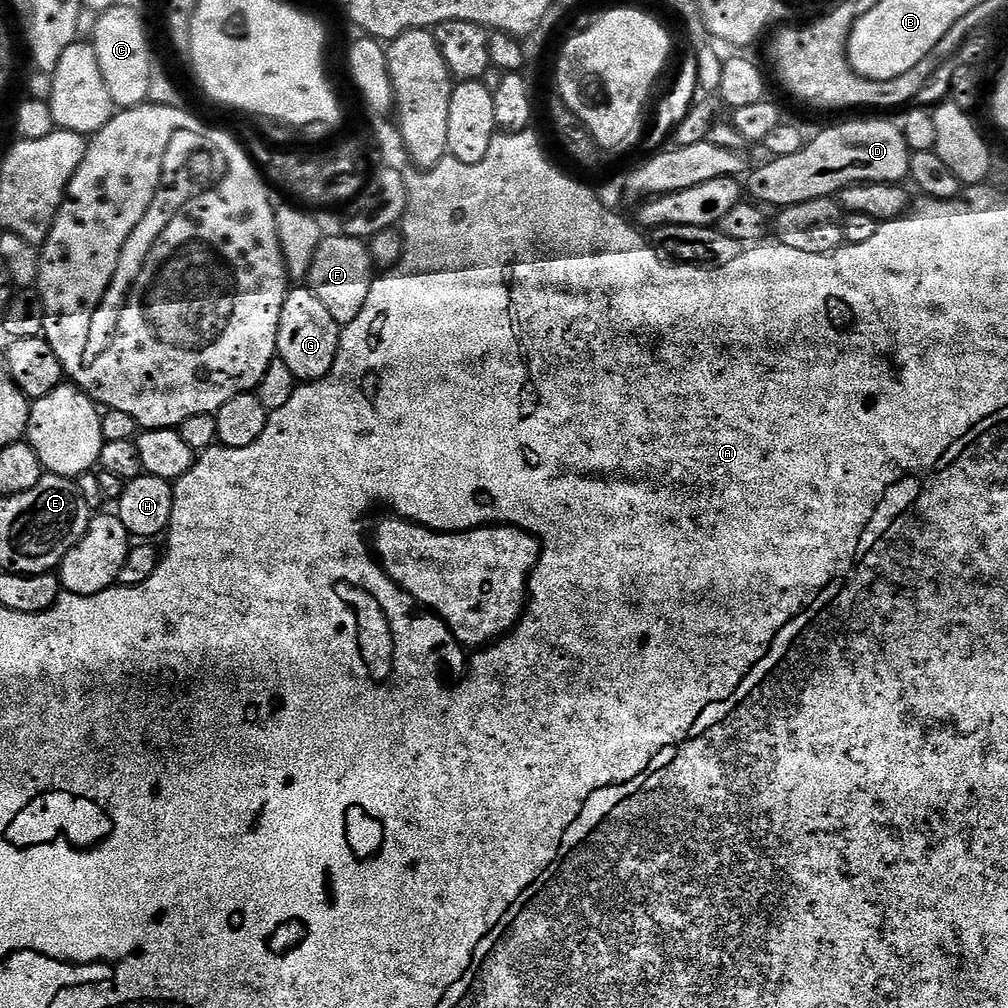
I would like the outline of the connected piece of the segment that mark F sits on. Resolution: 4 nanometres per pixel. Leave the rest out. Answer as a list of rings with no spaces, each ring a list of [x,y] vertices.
[[[339,234],[325,235],[324,241],[314,254],[314,262],[306,280],[313,292],[316,292],[322,302],[326,302],[337,321],[353,320],[366,306],[370,298],[372,281],[374,279],[374,256],[369,245],[363,239]]]

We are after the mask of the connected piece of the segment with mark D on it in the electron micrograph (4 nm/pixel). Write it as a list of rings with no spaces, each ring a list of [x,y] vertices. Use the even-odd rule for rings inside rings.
[[[848,120],[845,124],[836,124],[817,136],[813,135],[807,146],[798,150],[798,154],[774,156],[765,159],[765,164],[757,168],[755,165],[747,177],[746,188],[753,201],[764,206],[773,204],[776,210],[783,210],[792,204],[810,202],[823,196],[835,197],[858,181],[901,183],[911,173],[911,153],[899,123],[894,124],[890,120]]]

